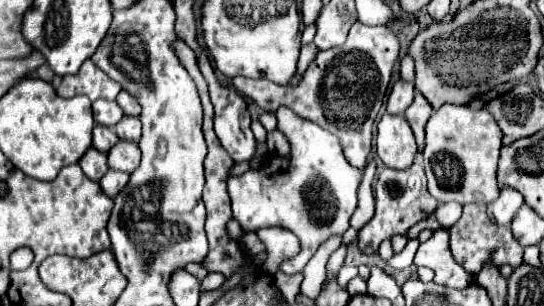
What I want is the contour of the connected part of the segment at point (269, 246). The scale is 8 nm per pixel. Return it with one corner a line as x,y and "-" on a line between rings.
270,227
270,229
258,229
256,231
258,239
264,243
266,251
268,251
268,261
264,263
264,271
274,275
276,267
280,265
280,261
294,257
300,251
300,243
298,239
282,229
282,227

